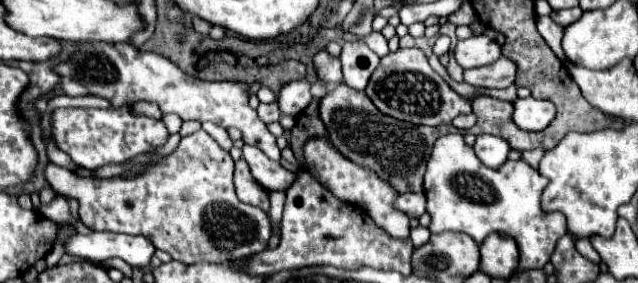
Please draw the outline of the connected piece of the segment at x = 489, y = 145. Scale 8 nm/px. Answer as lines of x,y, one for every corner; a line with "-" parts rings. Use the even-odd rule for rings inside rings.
482,134
476,138
474,144
474,152
476,156
490,168
498,168
508,160
508,152
510,146
506,144
506,140
498,138
498,136
490,136
490,134

